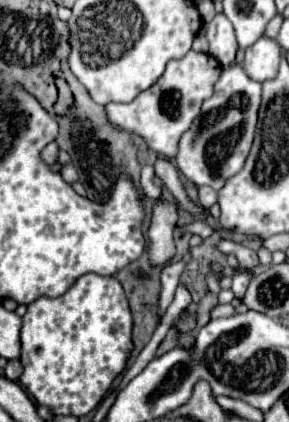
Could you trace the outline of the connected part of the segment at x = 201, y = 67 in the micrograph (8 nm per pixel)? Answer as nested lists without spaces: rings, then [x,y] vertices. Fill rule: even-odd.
[[[189,51],[183,59],[173,59],[167,65],[163,77],[153,87],[139,93],[131,103],[109,103],[107,119],[111,119],[111,123],[115,123],[115,127],[123,131],[139,133],[157,155],[165,155],[171,159],[177,155],[181,135],[199,115],[201,103],[213,95],[213,85],[219,75],[221,65],[211,55]]]

